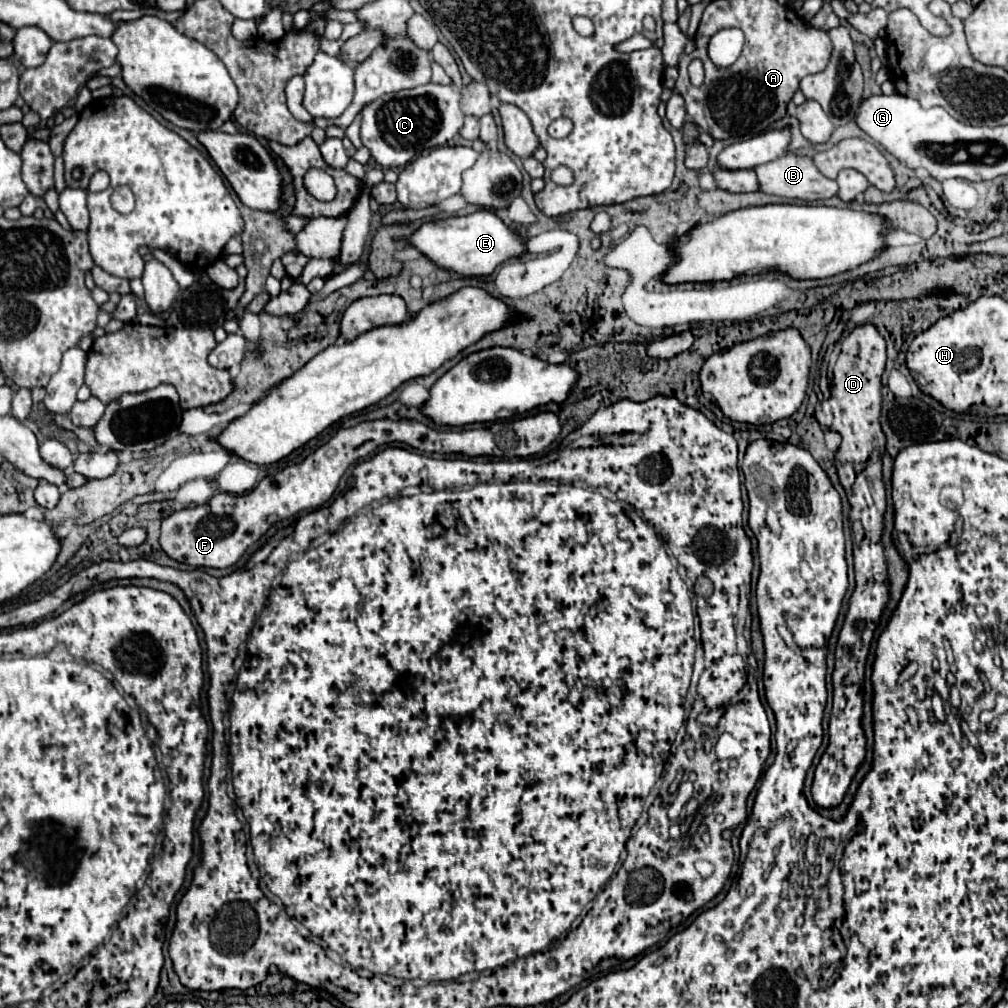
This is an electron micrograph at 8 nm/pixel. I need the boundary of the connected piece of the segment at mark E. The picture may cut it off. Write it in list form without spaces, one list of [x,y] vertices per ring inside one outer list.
[[[487,209],[465,217],[427,221],[407,237],[407,243],[421,255],[431,259],[437,267],[455,271],[465,277],[485,277],[507,259],[519,257],[525,247],[525,241],[519,239],[511,229],[507,229],[507,225],[493,211]]]

